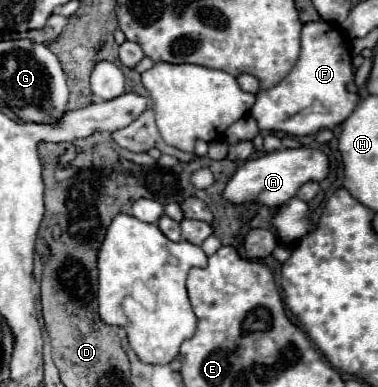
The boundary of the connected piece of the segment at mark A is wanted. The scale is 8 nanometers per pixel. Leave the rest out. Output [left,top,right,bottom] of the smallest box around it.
[223,147,329,209]

